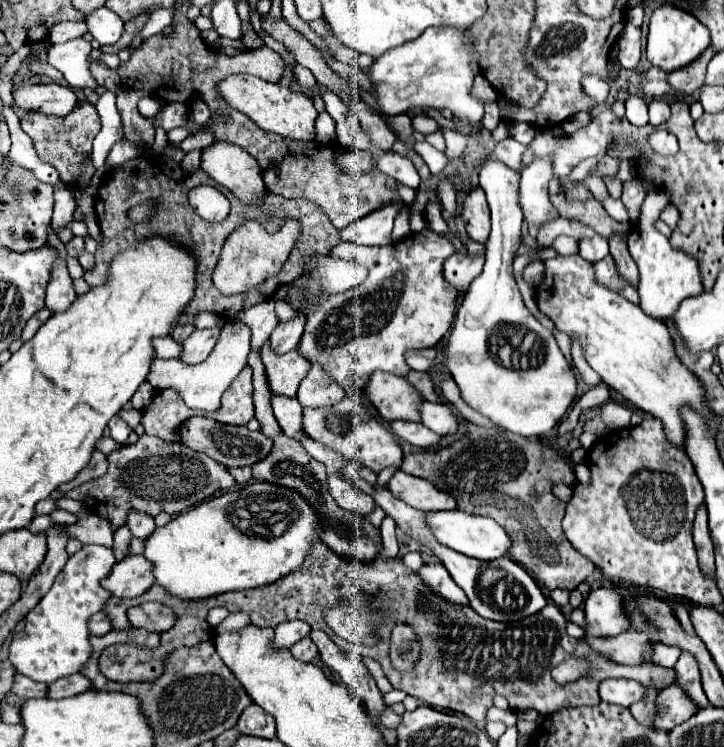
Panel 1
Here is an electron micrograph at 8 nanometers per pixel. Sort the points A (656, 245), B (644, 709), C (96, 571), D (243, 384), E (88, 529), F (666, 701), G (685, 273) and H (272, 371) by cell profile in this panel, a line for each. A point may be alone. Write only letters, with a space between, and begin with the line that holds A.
A G
B
C
D
E
F
H

